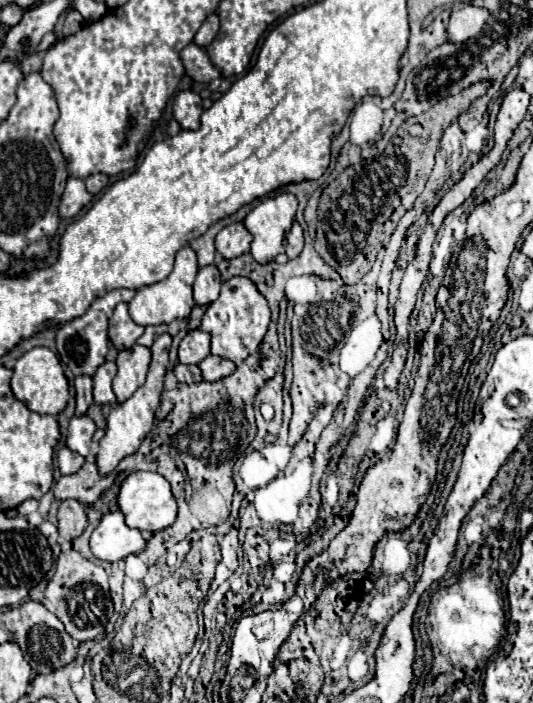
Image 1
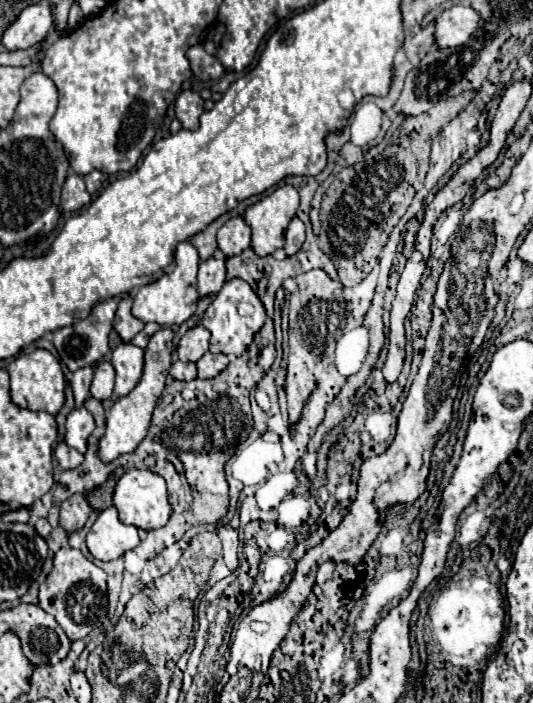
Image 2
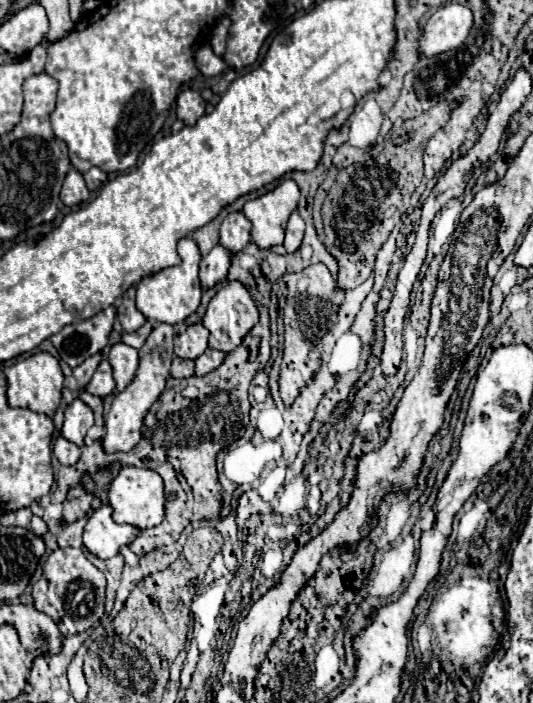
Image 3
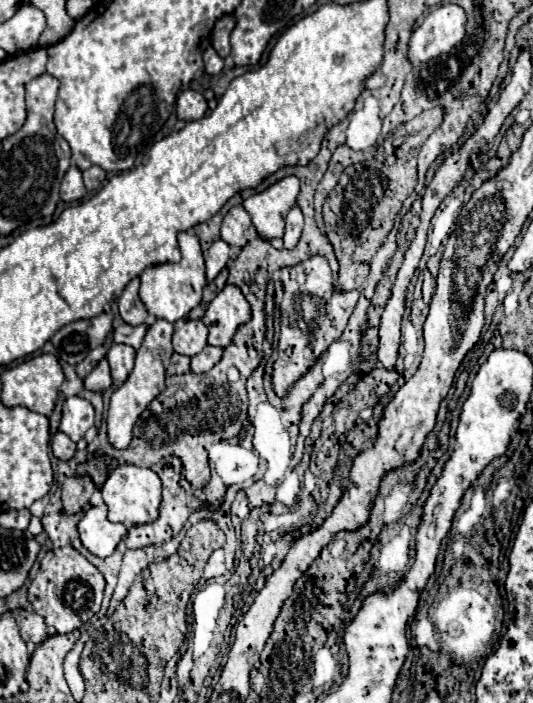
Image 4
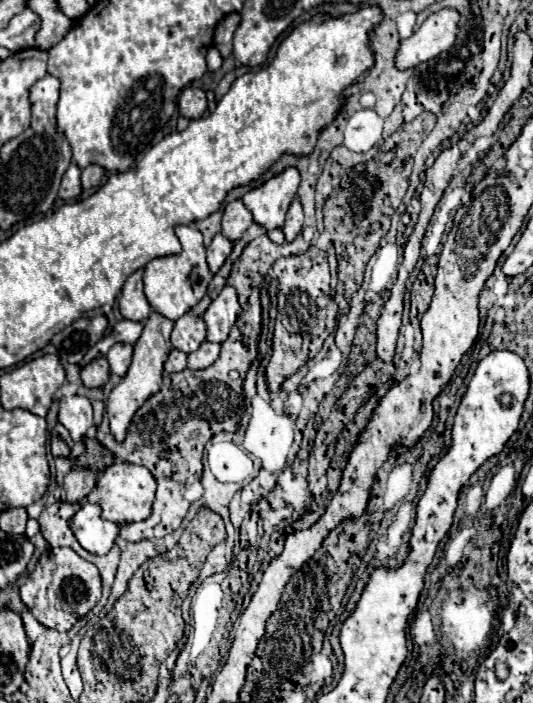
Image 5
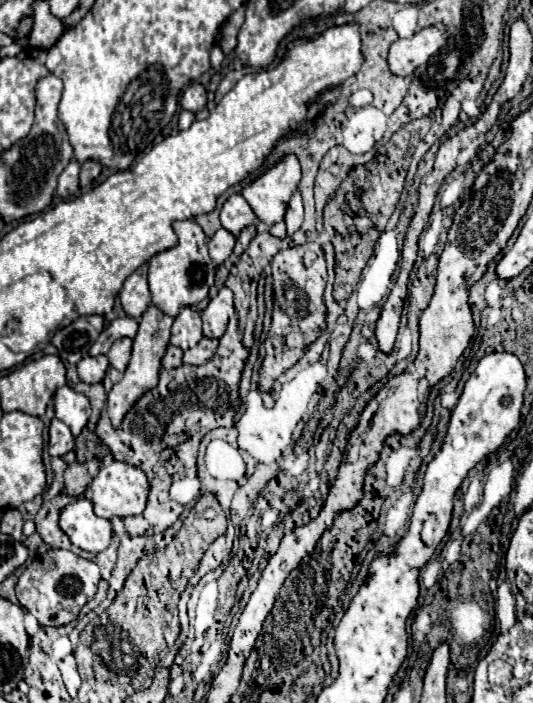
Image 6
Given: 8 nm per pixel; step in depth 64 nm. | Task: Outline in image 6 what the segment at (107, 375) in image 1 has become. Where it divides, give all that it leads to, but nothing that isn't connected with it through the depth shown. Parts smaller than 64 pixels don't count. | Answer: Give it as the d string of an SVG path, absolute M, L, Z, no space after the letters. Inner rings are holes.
M86 356L78 362L78 376L86 384L102 382L104 374L108 368L108 358L106 356Z

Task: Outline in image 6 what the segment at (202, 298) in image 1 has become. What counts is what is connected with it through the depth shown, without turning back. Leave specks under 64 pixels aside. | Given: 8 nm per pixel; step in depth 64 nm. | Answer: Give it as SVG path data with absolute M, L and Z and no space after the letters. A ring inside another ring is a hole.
M220 228L208 242L208 250L210 250L210 258L216 266L220 266L234 250L234 244L236 244L236 234Z

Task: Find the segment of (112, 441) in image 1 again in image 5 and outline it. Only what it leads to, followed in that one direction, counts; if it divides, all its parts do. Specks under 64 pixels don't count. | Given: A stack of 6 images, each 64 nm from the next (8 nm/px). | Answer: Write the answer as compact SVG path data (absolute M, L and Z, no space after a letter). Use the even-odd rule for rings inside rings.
M152 312L148 316L148 320L144 322L144 330L140 340L134 344L134 356L132 356L132 364L126 372L126 376L120 380L120 384L116 384L108 396L106 402L106 412L110 416L110 432L114 434L116 440L124 440L126 428L134 416L134 412L152 396L160 390L162 384L162 370L164 370L164 360L168 358L168 352L172 348L170 344L170 332L172 332L174 322L160 316L158 312Z

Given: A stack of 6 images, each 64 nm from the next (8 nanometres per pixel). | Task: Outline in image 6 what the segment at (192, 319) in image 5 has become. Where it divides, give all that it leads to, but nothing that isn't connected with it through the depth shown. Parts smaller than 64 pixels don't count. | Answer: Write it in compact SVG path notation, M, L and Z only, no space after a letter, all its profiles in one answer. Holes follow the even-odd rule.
M184 306L182 312L174 318L172 324L172 338L170 344L186 350L192 348L200 342L202 338L202 320L200 320L200 312L194 310L192 306Z

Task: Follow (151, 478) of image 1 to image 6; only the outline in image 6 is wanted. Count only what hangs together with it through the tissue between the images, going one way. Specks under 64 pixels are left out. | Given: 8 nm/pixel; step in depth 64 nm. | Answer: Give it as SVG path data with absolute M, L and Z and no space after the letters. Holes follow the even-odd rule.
M112 460L112 462L100 466L100 470L98 470L96 478L92 480L92 484L88 486L88 490L92 492L92 504L94 504L96 516L124 518L124 516L140 514L144 510L146 496L148 496L148 482L146 482L146 474L140 468Z

